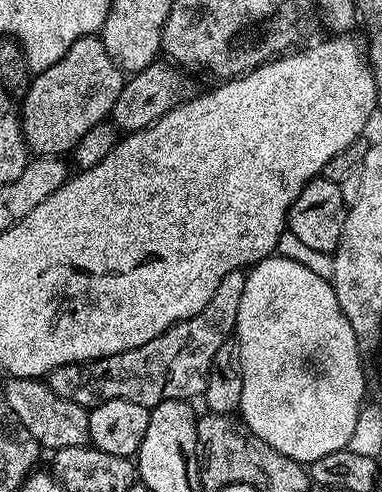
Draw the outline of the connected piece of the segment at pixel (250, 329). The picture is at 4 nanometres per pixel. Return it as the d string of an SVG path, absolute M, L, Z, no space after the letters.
M279 255L263 257L261 261L257 261L246 273L246 287L242 291L242 303L238 303L234 345L238 350L238 364L242 375L242 403L238 413L248 430L258 439L262 439L262 443L274 447L274 451L301 463L317 461L322 459L322 455L334 455L334 451L342 451L348 447L354 423L357 422L360 408L366 401L364 398L366 365L360 362L362 350L354 335L354 327L350 327L350 319L346 319L342 307L338 307L338 295L329 278L314 275L314 271L302 267L302 263L294 263L294 259L286 259Z

